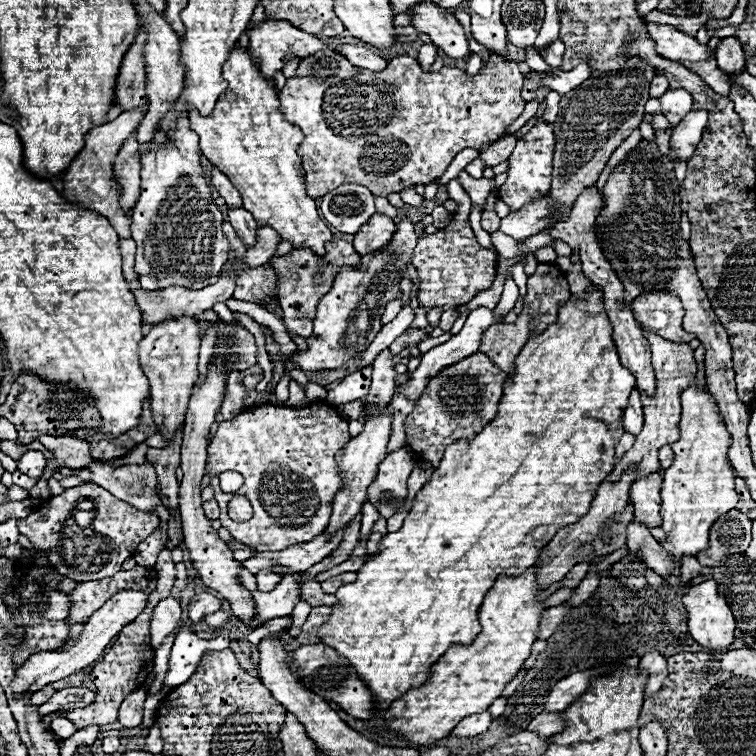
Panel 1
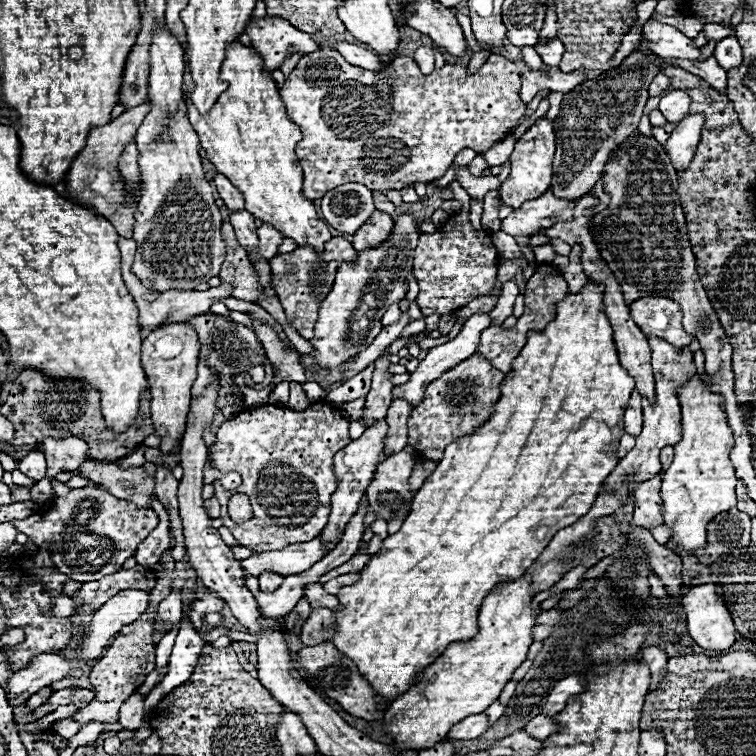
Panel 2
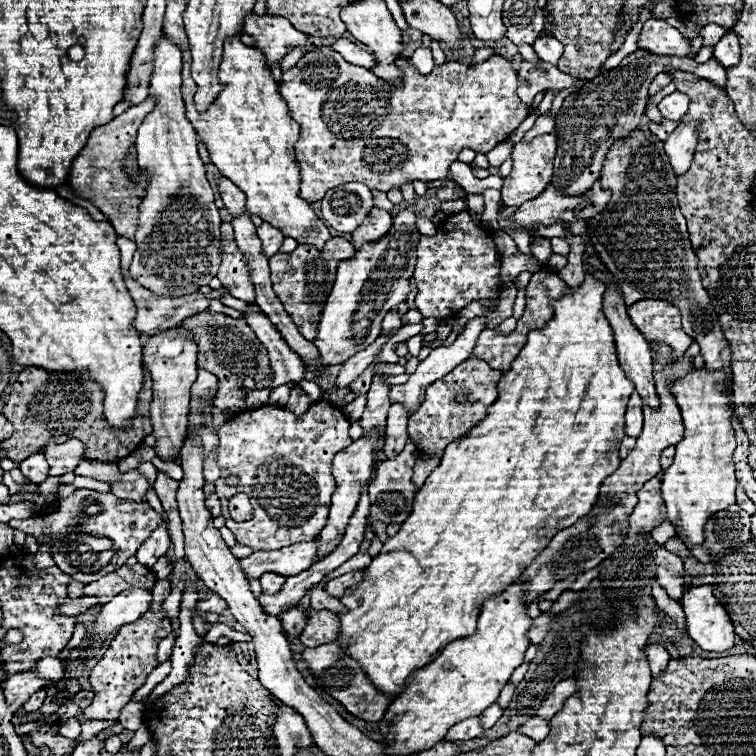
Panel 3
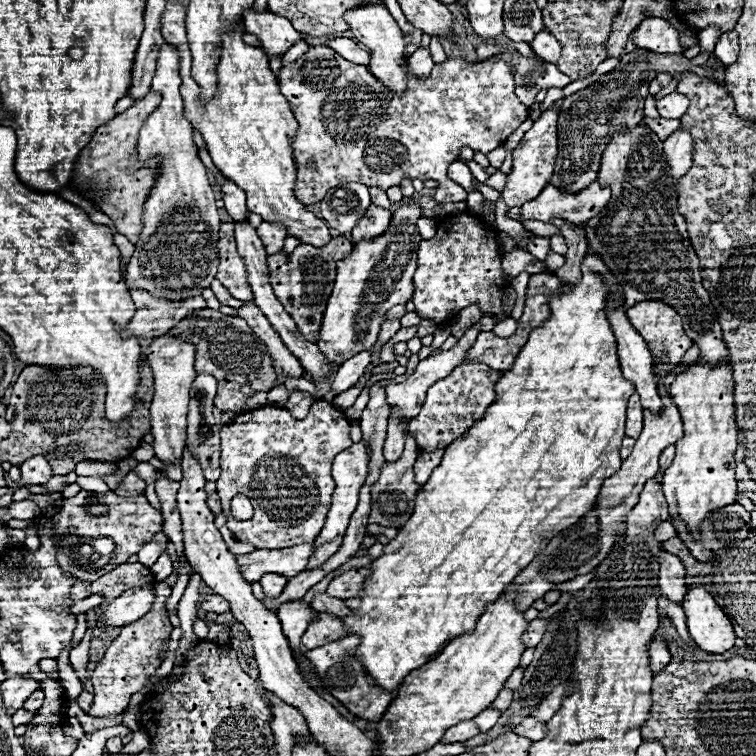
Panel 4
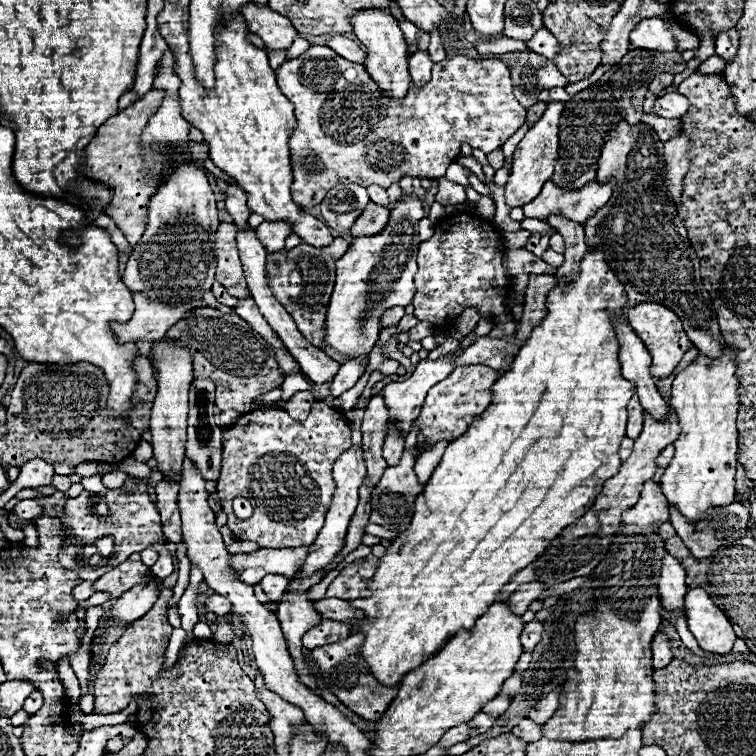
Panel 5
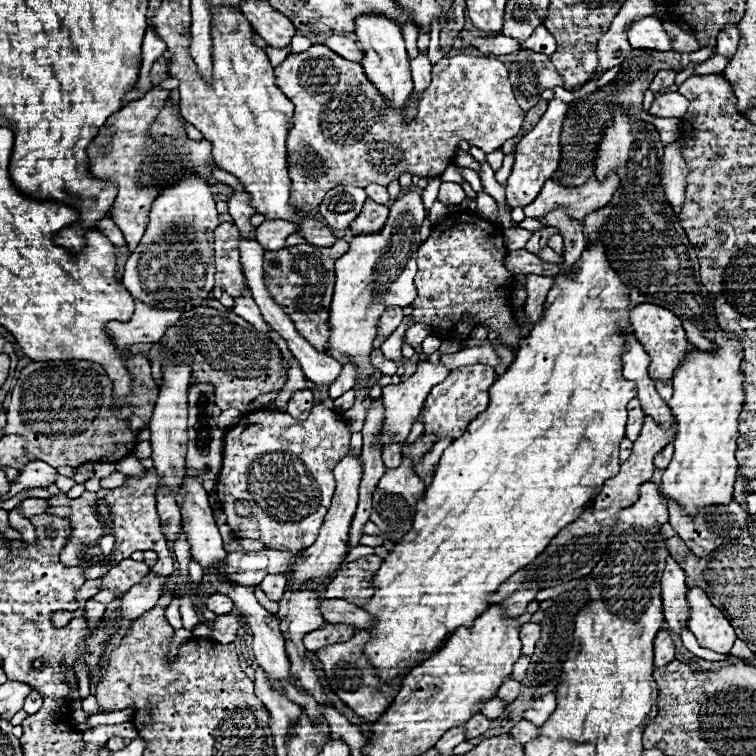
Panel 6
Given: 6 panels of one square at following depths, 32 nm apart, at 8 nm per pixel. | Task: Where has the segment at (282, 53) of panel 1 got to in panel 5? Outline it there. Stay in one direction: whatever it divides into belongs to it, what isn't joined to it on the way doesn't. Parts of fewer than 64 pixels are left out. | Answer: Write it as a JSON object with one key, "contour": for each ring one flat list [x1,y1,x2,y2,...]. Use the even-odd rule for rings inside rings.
{"contour":[[248,2,242,6,242,16,246,18,250,32,258,34,266,48,286,50,298,36,298,30,292,26,292,22,286,16,270,10,268,4,258,6,256,2]]}

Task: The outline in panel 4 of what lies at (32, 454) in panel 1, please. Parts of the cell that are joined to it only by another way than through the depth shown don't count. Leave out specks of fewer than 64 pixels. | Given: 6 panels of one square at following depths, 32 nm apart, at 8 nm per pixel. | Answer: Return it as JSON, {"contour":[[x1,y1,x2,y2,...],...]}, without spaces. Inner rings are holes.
{"contour":[[34,456,34,458,26,460,20,466,20,480,16,482,16,486,18,488,24,488,24,486,42,486,50,478,52,478,50,464,42,456]]}

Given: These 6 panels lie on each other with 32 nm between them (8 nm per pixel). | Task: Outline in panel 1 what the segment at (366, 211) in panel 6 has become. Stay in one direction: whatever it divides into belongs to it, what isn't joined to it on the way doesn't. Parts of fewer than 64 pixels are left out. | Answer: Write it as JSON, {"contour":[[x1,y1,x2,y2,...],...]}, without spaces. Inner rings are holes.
{"contour":[[374,214,368,224,364,224,360,228,360,232,354,234,354,248,358,254,362,252,376,252,378,248,386,248,386,244,390,242,392,234,394,234,396,224,384,216,384,214]]}

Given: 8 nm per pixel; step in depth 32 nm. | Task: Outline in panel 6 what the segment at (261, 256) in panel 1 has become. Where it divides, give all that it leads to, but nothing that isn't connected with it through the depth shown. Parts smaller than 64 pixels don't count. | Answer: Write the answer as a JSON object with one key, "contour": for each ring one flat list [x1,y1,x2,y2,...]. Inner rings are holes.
{"contour":[[264,220,256,228,258,242,262,244,264,250,282,250,286,248,286,238,298,230,298,224,288,222,288,220]]}

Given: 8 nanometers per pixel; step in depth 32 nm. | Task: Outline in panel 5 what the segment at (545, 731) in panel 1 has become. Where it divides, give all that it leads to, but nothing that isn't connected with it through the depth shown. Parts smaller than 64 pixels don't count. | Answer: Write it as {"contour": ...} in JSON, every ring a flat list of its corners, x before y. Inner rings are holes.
{"contour":[[524,718,524,720,520,720,520,722,512,728,512,734,514,734,516,738,528,742,528,740,540,740,540,738,542,738,542,732,540,732,540,730,542,730,542,726,538,726,538,724,534,724,532,720]]}

